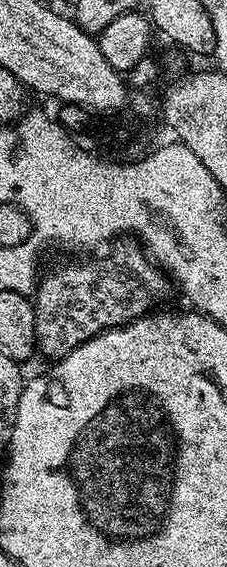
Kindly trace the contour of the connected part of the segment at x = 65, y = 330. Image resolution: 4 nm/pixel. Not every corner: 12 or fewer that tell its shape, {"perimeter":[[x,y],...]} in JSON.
{"perimeter":[[137,243],[62,264],[32,296],[39,353],[151,315],[167,277]]}

